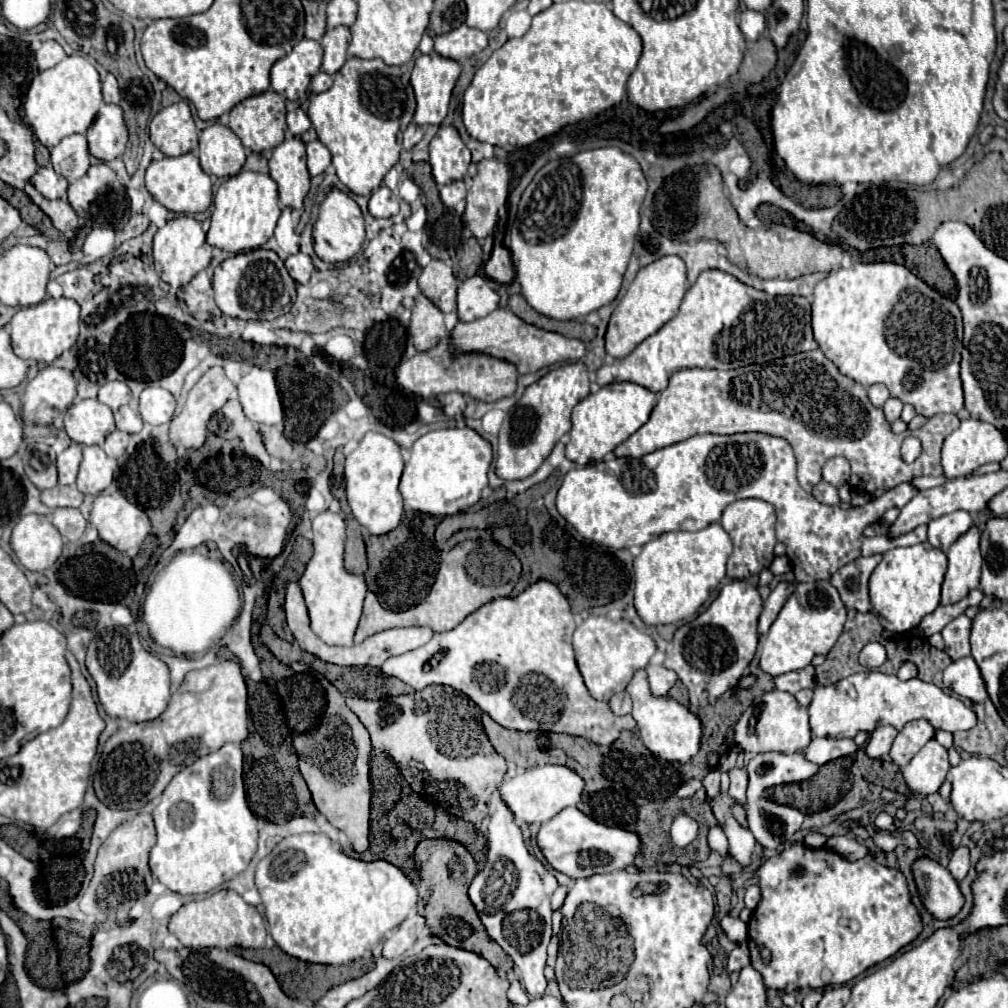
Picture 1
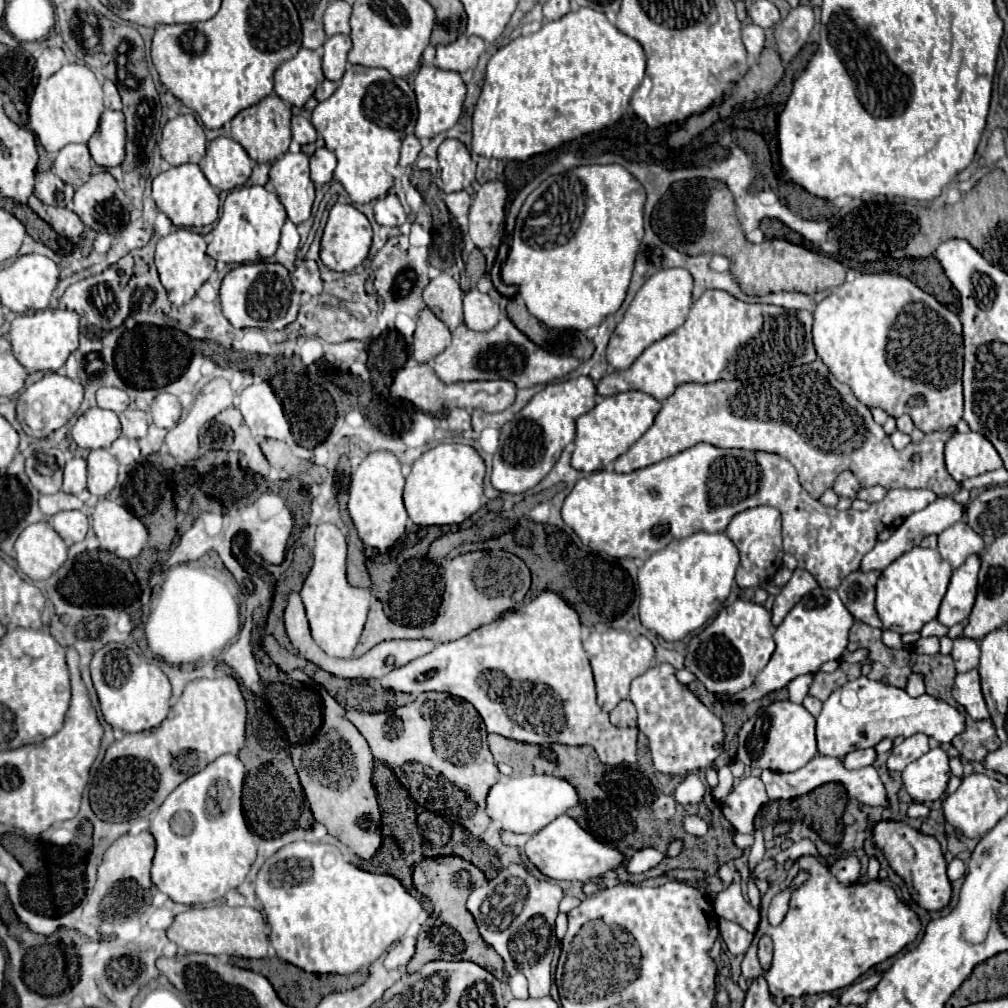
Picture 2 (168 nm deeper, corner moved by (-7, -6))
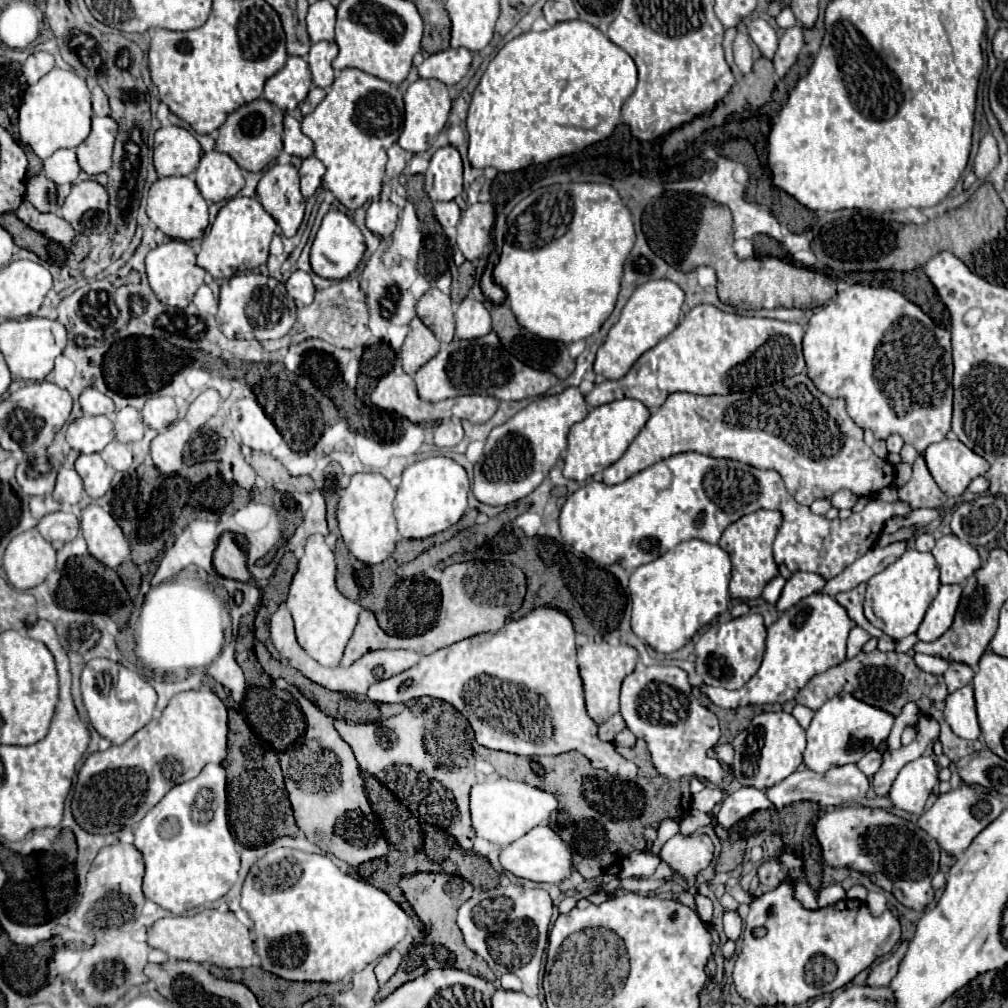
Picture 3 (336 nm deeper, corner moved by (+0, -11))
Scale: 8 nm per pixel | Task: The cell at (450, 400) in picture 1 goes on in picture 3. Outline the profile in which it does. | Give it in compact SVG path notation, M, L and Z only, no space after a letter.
M445 420L435 428L435 446L437 448L453 448L463 440L463 428L459 422Z

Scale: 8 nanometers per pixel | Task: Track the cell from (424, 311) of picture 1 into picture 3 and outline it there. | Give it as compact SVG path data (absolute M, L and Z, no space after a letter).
M413 318L409 324L409 334L401 348L403 370L409 376L413 376L437 352L439 352L439 340L435 338L435 334L419 318Z

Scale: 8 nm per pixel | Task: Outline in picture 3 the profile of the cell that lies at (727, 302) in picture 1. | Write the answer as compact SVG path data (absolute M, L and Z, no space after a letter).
M699 304L685 314L683 322L667 338L647 350L627 376L613 382L603 380L585 396L585 402L595 408L613 400L635 398L655 410L673 392L711 396L769 386L805 370L801 340L803 328L799 324L725 314L711 304Z

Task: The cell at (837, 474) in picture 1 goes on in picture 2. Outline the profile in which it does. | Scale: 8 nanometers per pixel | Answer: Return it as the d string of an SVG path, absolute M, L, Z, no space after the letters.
M842 471L836 481L834 481L834 491L836 495L840 497L850 497L850 499L856 499L856 493L858 493L860 485L856 481L856 477L850 473L850 471Z

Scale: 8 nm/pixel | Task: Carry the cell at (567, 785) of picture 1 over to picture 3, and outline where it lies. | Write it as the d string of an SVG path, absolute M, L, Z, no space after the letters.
M497 778L491 782L481 782L471 788L471 820L475 834L497 846L511 844L525 832L543 824L549 814L557 808L557 798L549 792L541 792L525 782L513 782L507 778Z

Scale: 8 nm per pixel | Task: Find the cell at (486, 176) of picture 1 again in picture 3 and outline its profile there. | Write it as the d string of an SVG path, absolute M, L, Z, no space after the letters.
M489 202L469 206L457 226L457 246L469 262L475 262L491 238L495 222L495 210Z

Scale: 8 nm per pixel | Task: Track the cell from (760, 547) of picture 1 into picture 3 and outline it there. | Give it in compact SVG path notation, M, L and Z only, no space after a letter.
M757 510L753 514L747 514L733 522L721 536L719 546L731 556L733 564L733 576L729 584L729 592L737 600L753 600L759 598L765 584L779 574L779 568L773 560L773 540L777 536L777 530L781 528L783 516L777 510Z

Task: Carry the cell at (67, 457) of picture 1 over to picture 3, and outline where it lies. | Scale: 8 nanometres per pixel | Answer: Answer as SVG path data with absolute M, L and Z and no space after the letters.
M61 468L57 476L57 486L53 490L53 498L61 504L77 504L83 494L83 480L77 476L73 468Z

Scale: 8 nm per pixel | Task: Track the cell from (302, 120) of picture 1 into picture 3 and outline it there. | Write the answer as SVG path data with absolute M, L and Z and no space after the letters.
M285 116L283 120L283 150L291 156L309 158L313 156L313 142L301 132L301 124L293 116Z

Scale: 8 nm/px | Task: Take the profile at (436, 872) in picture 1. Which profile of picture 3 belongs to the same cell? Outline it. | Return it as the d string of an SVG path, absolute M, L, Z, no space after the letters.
M417 872L417 874L401 878L399 886L401 886L405 898L409 900L409 904L411 904L413 912L419 916L419 920L425 924L425 938L421 944L413 946L409 950L409 954L405 954L405 960L401 962L401 966L397 968L393 978L381 988L381 992L393 992L399 986L403 986L405 982L415 980L417 976L425 974L425 970L431 970L431 968L459 968L459 970L471 972L475 976L489 974L489 966L485 964L485 960L481 960L475 952L469 952L469 948L465 948L465 942L461 940L461 930L457 928L457 922L455 922L459 904L469 898L469 890L465 890L463 884L469 884L469 882L459 876L453 876L453 874Z

